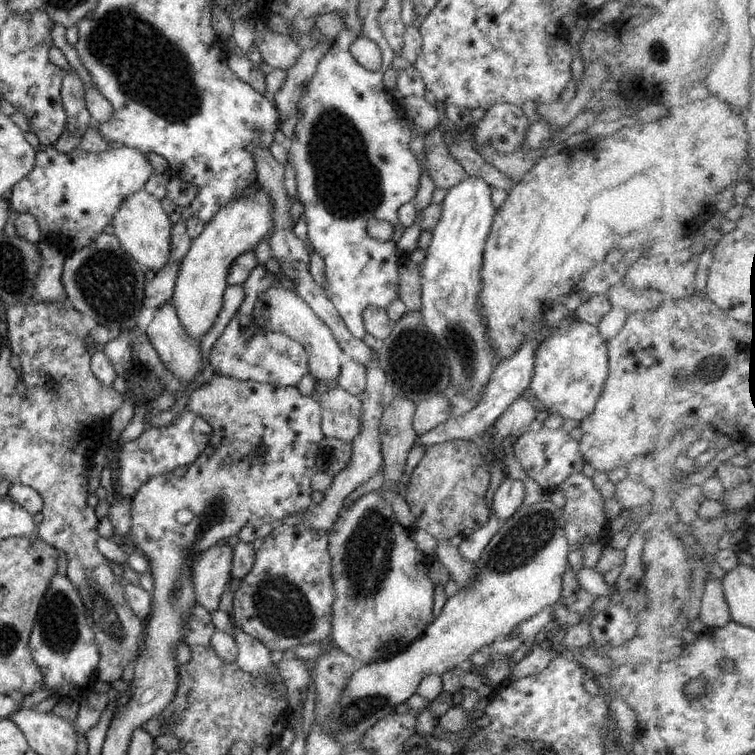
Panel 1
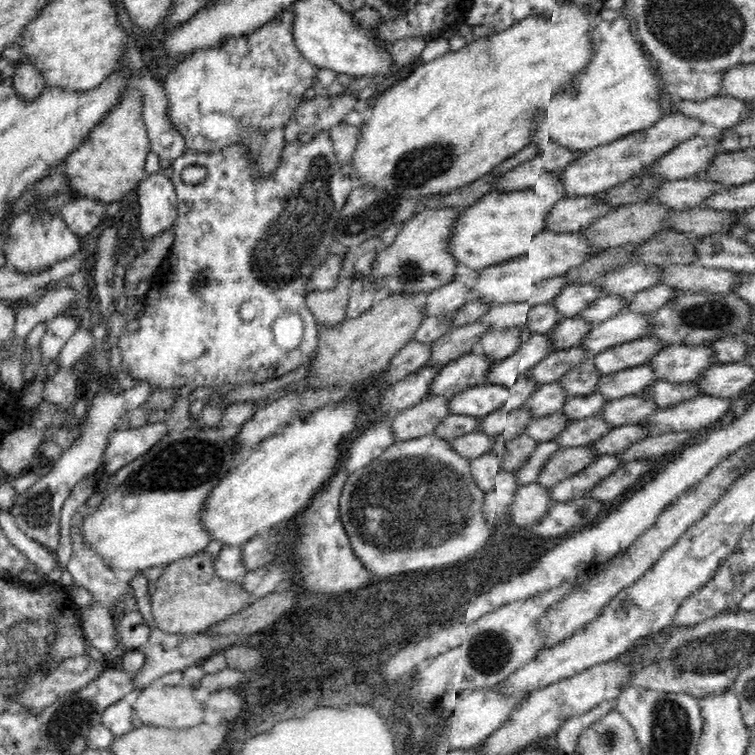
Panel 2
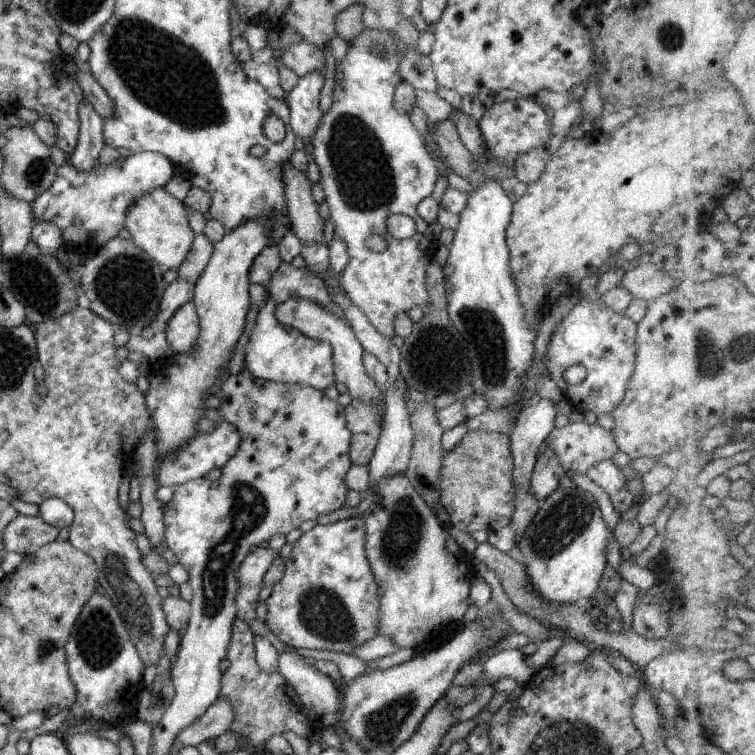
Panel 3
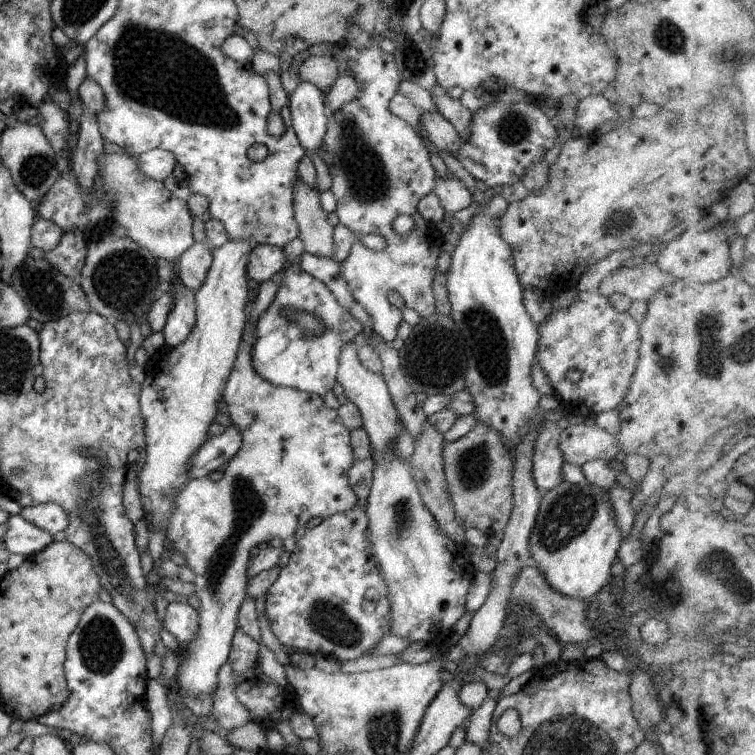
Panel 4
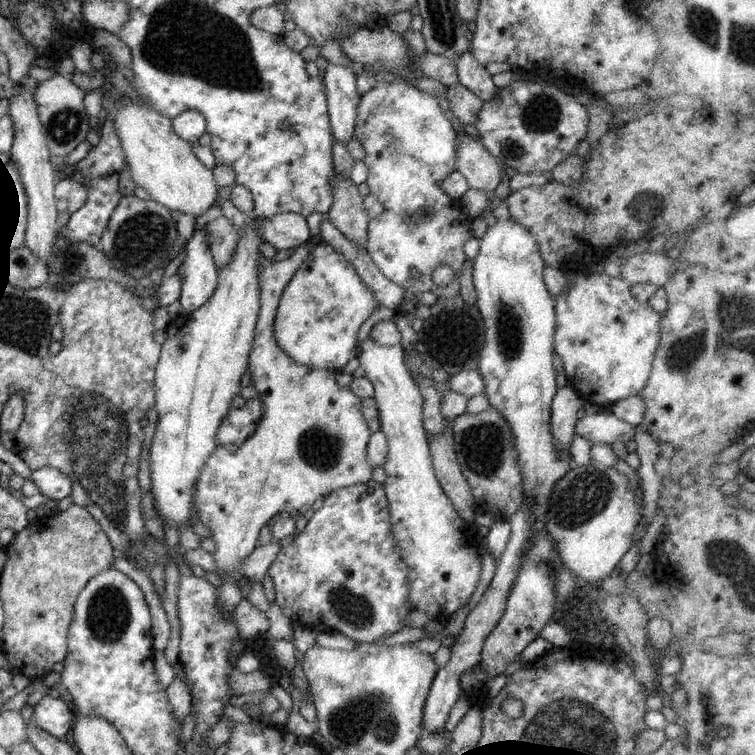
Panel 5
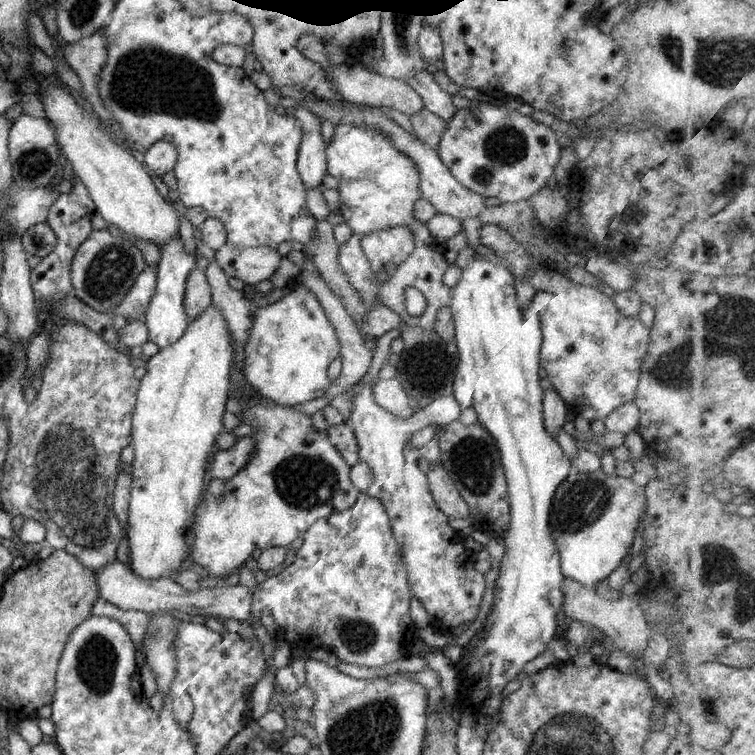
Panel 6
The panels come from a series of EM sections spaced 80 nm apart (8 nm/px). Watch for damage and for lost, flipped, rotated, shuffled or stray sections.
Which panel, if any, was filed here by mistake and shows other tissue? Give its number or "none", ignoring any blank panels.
2

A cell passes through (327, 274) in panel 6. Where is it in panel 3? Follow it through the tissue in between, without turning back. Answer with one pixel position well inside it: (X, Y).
(304, 222)

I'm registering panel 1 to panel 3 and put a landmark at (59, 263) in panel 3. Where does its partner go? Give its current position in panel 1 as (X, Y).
(38, 253)

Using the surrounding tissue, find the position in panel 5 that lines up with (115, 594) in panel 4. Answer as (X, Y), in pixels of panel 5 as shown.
(124, 558)

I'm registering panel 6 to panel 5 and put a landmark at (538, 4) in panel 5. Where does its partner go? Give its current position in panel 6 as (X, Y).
(501, 30)

